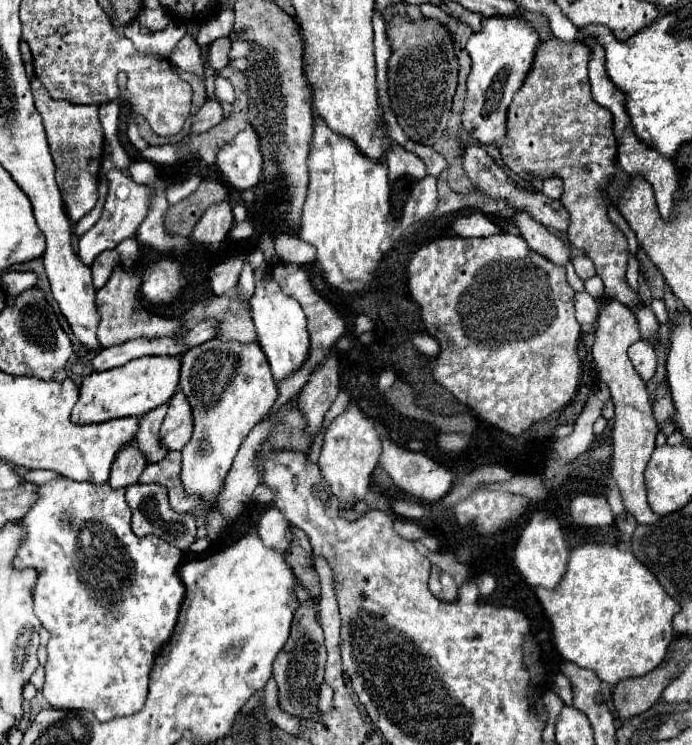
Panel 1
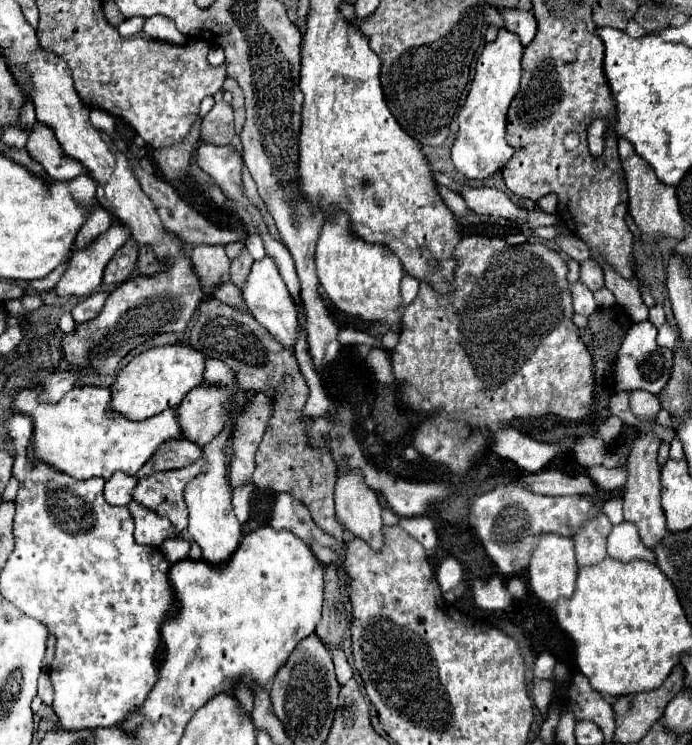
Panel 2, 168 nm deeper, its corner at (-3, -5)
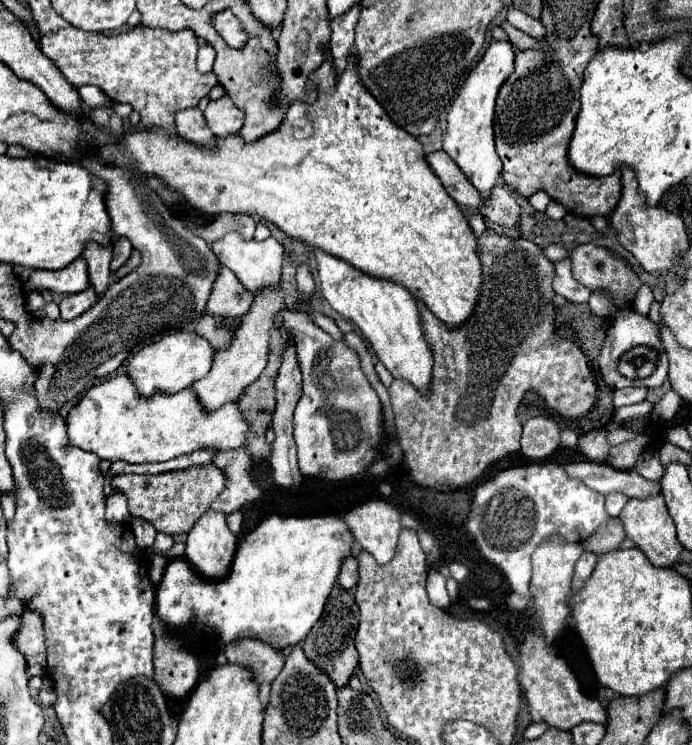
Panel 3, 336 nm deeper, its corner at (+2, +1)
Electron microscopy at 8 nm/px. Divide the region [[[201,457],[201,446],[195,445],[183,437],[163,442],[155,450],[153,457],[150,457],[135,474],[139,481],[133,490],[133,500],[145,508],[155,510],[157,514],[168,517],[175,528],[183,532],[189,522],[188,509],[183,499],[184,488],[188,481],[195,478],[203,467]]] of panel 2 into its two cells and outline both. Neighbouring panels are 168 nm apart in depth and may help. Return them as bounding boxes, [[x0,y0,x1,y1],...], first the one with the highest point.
[[135,437,201,479],[133,460,203,532]]

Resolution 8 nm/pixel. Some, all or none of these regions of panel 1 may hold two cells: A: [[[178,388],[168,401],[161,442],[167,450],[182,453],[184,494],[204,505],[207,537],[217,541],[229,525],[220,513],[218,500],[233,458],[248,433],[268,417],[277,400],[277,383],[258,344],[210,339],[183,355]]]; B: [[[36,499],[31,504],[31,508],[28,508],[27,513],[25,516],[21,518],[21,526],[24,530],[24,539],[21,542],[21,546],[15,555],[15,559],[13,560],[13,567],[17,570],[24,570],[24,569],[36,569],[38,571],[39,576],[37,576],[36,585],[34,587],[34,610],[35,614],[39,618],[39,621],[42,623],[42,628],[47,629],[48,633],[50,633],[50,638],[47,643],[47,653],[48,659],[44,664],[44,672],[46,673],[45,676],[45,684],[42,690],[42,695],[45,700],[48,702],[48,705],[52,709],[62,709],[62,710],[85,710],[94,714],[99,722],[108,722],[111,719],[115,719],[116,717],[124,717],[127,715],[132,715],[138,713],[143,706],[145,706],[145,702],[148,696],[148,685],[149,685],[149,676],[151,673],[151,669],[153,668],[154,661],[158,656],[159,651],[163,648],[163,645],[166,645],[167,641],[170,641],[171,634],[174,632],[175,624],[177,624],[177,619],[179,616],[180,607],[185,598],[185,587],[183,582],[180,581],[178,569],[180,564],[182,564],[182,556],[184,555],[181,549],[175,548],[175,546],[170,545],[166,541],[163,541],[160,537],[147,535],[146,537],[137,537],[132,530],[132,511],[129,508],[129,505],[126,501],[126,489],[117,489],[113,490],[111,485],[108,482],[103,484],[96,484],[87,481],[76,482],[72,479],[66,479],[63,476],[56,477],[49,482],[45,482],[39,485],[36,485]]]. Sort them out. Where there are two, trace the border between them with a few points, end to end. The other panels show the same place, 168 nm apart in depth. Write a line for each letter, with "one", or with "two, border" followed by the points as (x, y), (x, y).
A: two, border (178, 389), (186, 397), (193, 418), (193, 429), (190, 439), (180, 452)
B: one

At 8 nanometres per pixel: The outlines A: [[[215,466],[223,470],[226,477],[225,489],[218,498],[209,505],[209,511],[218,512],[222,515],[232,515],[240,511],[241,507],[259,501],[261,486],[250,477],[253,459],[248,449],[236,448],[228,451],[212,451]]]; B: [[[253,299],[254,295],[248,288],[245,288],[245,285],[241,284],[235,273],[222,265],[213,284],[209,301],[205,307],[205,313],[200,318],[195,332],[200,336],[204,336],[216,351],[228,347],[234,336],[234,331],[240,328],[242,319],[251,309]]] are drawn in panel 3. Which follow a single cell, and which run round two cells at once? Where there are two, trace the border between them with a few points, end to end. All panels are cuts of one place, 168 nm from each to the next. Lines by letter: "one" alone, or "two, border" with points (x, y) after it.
A: one
B: two, border (205, 313), (209, 313), (228, 330), (233, 331)

